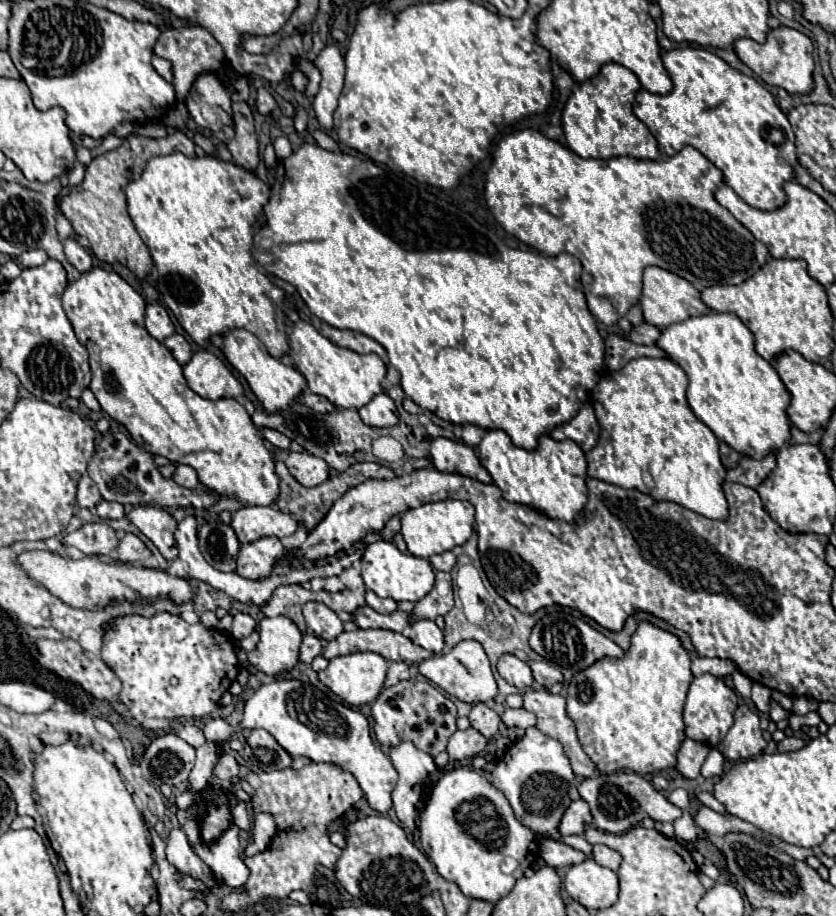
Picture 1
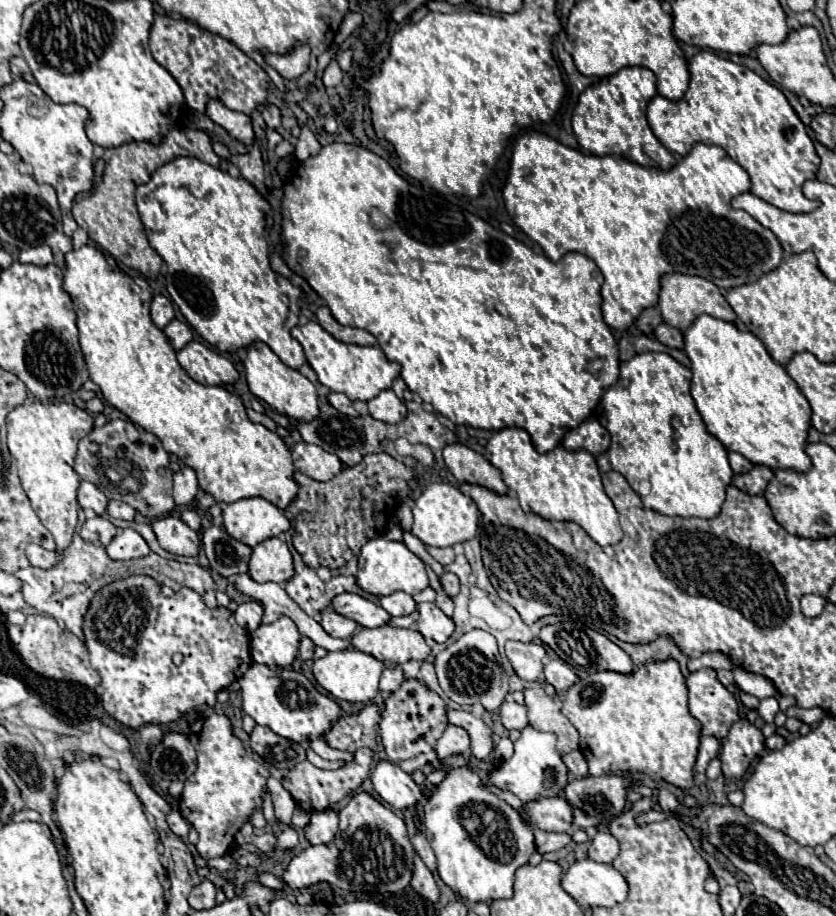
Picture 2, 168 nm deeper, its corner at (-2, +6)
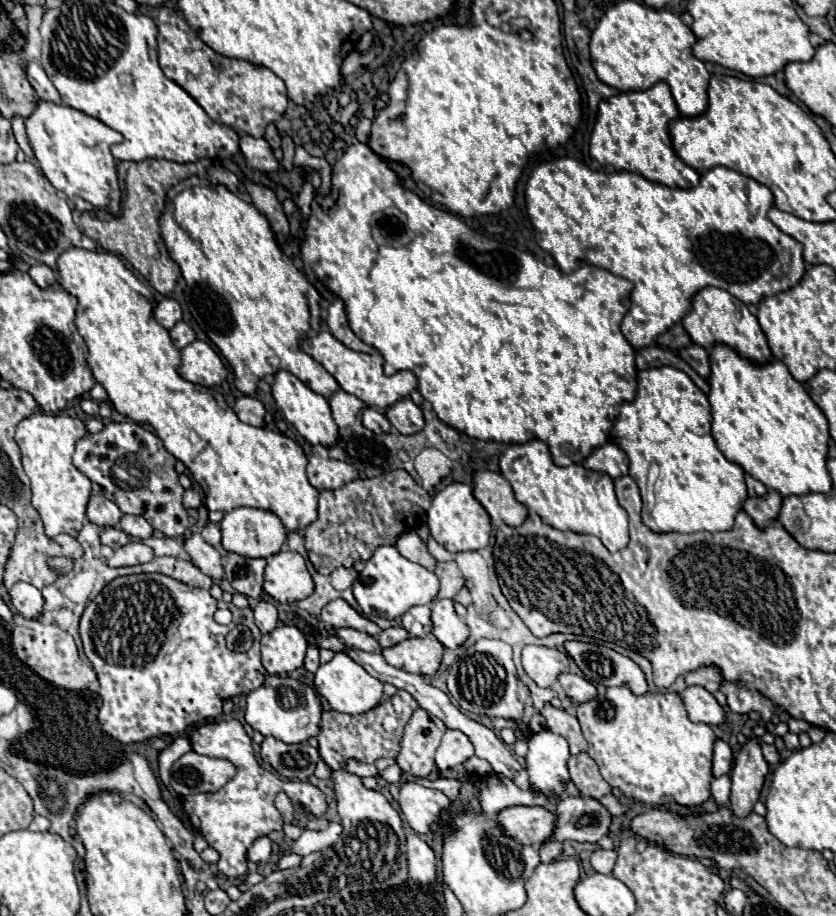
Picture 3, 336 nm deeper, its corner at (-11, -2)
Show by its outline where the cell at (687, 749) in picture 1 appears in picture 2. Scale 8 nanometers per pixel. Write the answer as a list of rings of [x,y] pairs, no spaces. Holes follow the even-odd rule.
[[[701,736],[701,746],[699,746],[699,754],[697,754],[697,764],[695,764],[695,770],[697,772],[705,772],[707,770],[707,766],[709,766],[709,762],[713,760],[713,758],[717,758],[717,754],[719,754],[719,740],[717,738],[713,738],[713,736]]]

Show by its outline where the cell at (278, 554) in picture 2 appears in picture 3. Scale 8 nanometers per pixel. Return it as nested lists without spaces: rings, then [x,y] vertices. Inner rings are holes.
[[[278,552],[268,558],[264,570],[264,592],[278,602],[302,600],[312,594],[312,576],[306,570],[306,562],[296,552]]]

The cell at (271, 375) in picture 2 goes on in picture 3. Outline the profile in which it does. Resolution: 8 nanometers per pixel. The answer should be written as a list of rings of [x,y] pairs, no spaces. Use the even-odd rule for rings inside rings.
[[[278,370],[274,374],[274,382],[272,382],[272,398],[276,402],[276,406],[280,408],[282,416],[298,430],[300,436],[304,436],[310,444],[322,444],[322,446],[332,446],[336,444],[338,440],[338,426],[332,418],[332,412],[330,412],[330,406],[328,406],[328,400],[310,390],[304,382],[300,382],[294,374],[286,372],[286,370]]]

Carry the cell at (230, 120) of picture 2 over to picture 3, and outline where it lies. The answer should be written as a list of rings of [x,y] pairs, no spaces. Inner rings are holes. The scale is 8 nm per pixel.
[[[244,134],[240,138],[240,150],[246,158],[246,164],[254,170],[272,172],[272,170],[278,170],[280,166],[280,162],[272,154],[270,144],[264,138],[254,138],[250,134]]]

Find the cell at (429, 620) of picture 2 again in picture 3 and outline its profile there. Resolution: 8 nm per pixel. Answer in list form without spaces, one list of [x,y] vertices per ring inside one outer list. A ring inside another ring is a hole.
[[[436,600],[432,604],[432,634],[446,646],[458,648],[468,638],[468,626],[454,612],[452,600]]]

